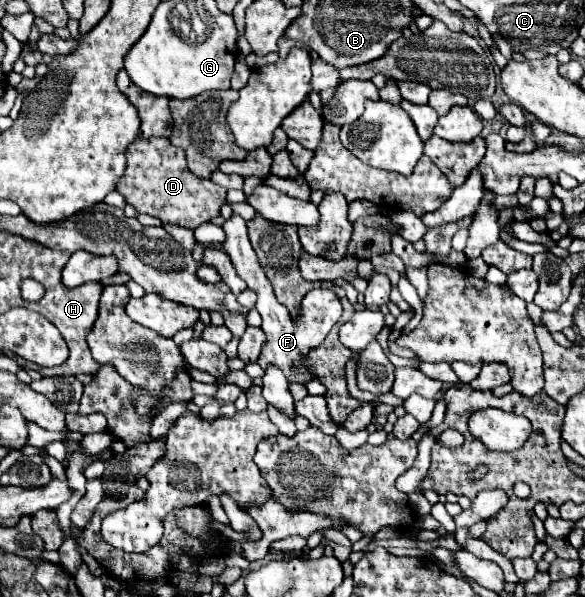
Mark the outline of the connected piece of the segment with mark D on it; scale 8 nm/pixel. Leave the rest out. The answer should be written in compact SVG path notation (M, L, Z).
M136 139L128 145L126 159L126 173L118 179L116 191L138 213L146 213L158 217L162 223L176 223L186 229L196 229L220 215L220 207L226 203L226 189L210 179L200 179L190 173L184 151L174 147L168 139Z

